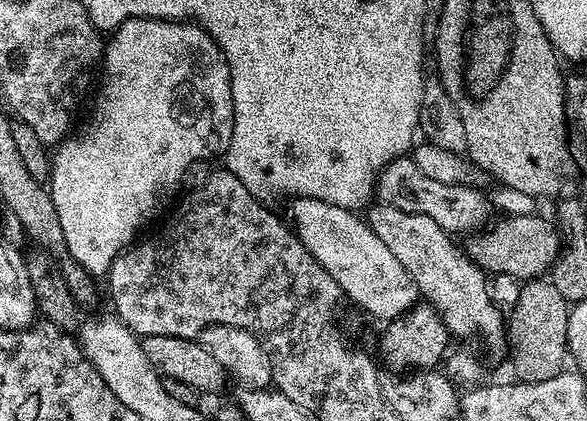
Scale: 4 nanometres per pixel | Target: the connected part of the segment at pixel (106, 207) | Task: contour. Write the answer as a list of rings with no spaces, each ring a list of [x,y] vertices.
[[[127,18],[120,26],[115,27],[114,33],[107,39],[104,48],[104,57],[102,59],[102,74],[104,70],[105,78],[100,82],[100,91],[96,94],[96,103],[92,106],[92,119],[84,126],[84,131],[75,138],[75,136],[69,136],[64,139],[55,147],[54,157],[52,158],[52,173],[50,175],[50,193],[54,200],[54,208],[58,212],[58,220],[62,224],[62,232],[64,233],[64,245],[66,247],[67,257],[82,260],[85,270],[93,276],[107,275],[108,269],[114,264],[114,260],[119,254],[123,254],[125,250],[129,249],[137,241],[136,233],[163,208],[168,202],[168,197],[175,192],[176,189],[181,189],[184,173],[186,168],[190,168],[190,164],[195,162],[203,162],[205,160],[213,160],[219,156],[227,155],[228,145],[232,139],[232,133],[234,132],[234,100],[232,99],[232,77],[230,76],[230,68],[228,62],[224,58],[224,53],[218,48],[218,44],[210,37],[210,35],[202,29],[202,27],[196,25],[191,20],[165,20],[163,18]]]

